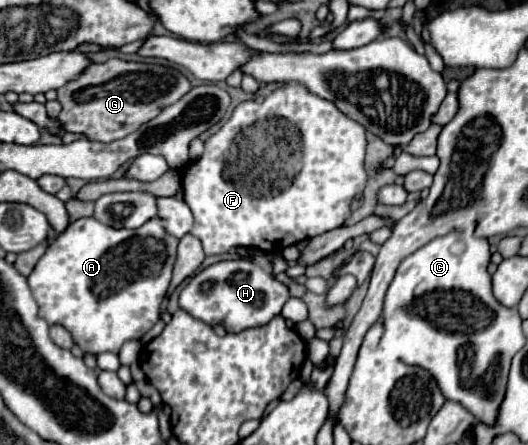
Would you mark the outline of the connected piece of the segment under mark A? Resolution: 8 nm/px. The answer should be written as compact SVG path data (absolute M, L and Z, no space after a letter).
M95 217L71 221L67 229L47 247L45 255L37 261L35 269L27 277L29 289L39 305L37 315L49 325L65 327L73 335L75 345L79 345L85 353L119 353L123 343L141 339L157 323L157 311L167 297L171 273L177 261L177 245L179 239L165 229L165 219L161 217L149 219L135 231L127 231L125 227L107 227Z

